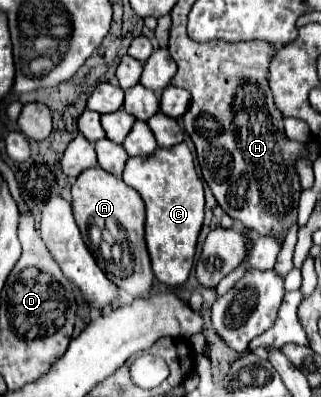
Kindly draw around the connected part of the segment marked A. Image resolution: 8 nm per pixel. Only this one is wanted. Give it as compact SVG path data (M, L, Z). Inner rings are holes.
M101 167L87 169L83 171L75 185L71 187L73 193L73 215L75 221L81 229L81 235L89 247L89 251L95 255L97 265L105 271L105 275L123 291L127 291L133 297L149 295L151 283L153 283L153 271L151 271L151 261L149 253L145 247L145 237L143 237L143 225L145 225L145 205L143 199L135 189L123 183L123 179L109 175L107 171L101 171ZM91 229L99 229L103 241L103 233L109 231L113 237L111 251L99 251L95 247L99 241L91 239Z

